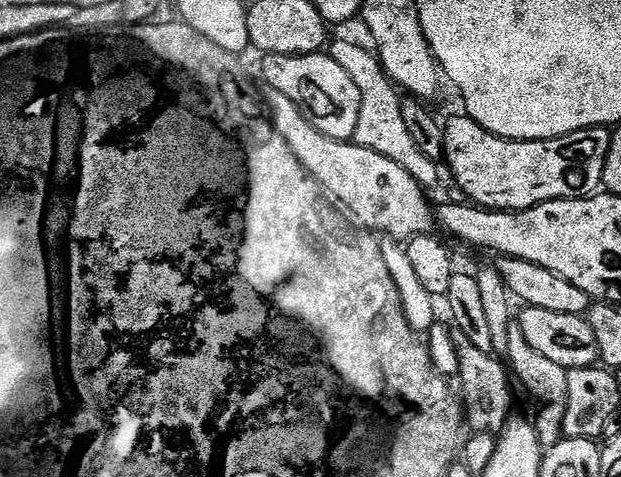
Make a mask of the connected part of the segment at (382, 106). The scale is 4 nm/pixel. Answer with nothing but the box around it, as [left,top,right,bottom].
[328,39,439,188]

